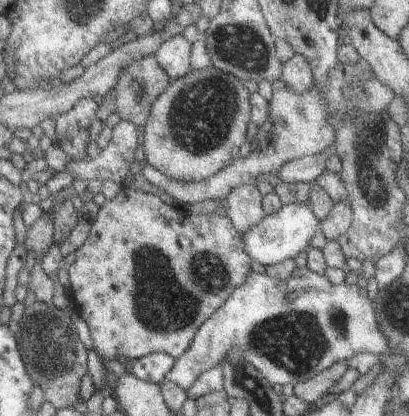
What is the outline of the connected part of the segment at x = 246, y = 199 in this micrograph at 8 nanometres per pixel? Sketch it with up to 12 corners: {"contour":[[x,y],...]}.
{"contour":[[254,183],[235,186],[224,216],[239,235],[265,215]]}

